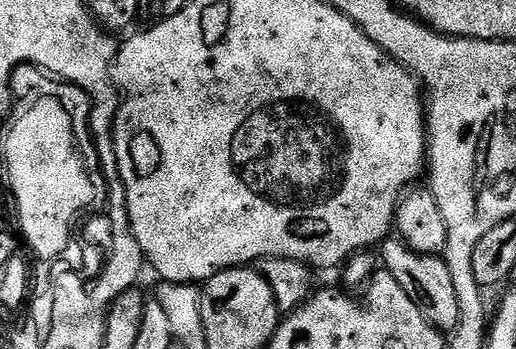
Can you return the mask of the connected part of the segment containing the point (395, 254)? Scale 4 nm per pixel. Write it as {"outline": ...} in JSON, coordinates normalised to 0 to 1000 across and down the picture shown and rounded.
{"outline":[[[758,676],[738,696],[736,751],[754,785],[791,837],[791,848],[814,883],[814,894],[847,946],[878,951],[888,937],[891,905],[899,894],[897,857],[884,848],[876,817],[876,788],[868,779],[862,736],[845,728],[808,728],[779,693],[777,682]]]}

